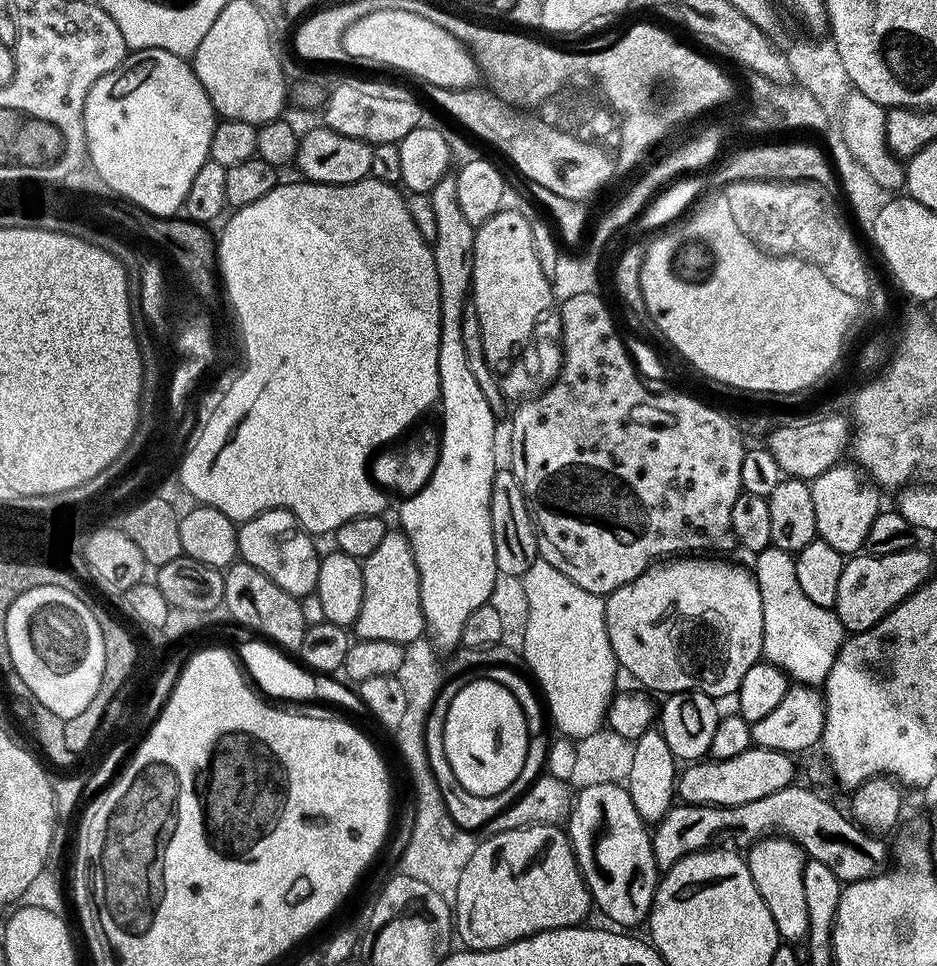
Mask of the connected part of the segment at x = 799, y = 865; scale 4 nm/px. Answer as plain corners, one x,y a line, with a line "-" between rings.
773,834
751,845
747,849
746,859
750,878
754,878
754,886
758,886
758,894
762,894
762,902
766,902
770,918
774,918
774,926
778,926
781,941
803,941
808,934
806,889
802,887
802,874
806,863
803,850
792,839

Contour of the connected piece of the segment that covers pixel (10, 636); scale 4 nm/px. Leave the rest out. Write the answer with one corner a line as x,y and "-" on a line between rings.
34,586
22,593
6,614
6,641
18,678
26,682
38,704
46,706
46,710
65,721
74,718
74,714
82,714
94,694
98,694
98,686
102,686
102,666
106,666
102,630
93,609
83,598
83,595
62,590
59,586

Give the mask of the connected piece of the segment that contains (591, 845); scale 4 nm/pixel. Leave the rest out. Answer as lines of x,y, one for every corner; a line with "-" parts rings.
623,783
590,785
579,789
566,821
568,841
576,855
592,903
620,930
636,930
652,912
661,869
656,867
649,825
639,816

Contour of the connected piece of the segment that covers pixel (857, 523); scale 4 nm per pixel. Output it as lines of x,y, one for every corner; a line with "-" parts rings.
840,462
825,473
818,474
810,481
810,487
814,498
817,537
830,542
834,550
848,558
865,547
867,534
870,533
876,516
882,511
882,504
879,496
881,493
859,471
851,472
845,464

